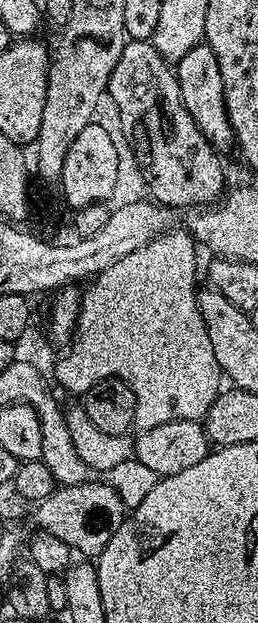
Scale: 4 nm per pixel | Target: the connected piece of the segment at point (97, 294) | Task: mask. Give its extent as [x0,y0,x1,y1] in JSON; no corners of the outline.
[55,228,223,431]

